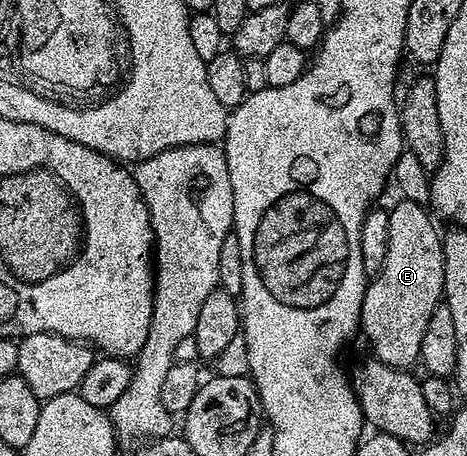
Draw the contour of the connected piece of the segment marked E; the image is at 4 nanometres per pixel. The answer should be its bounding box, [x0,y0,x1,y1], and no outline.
[360,198,444,369]

